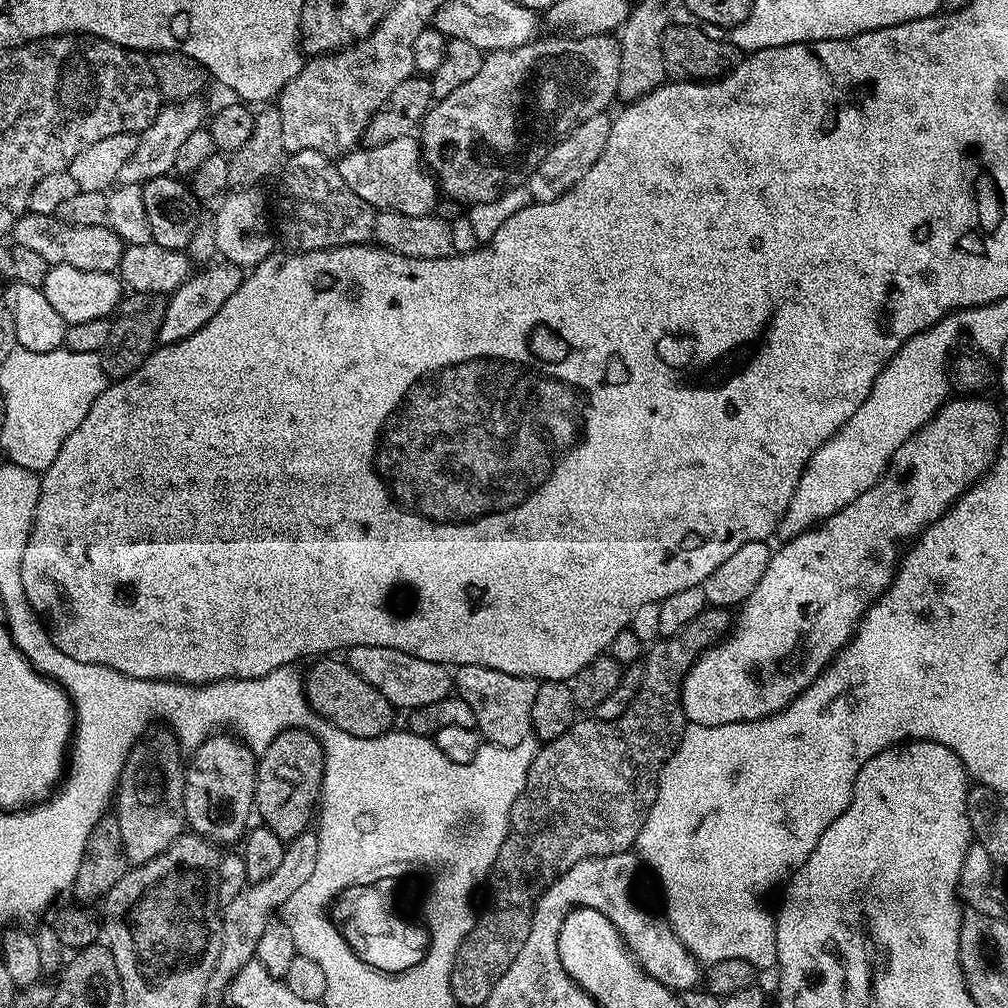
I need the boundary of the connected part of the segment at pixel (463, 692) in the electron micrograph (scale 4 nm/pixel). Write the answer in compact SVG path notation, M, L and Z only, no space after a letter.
M462 664L455 669L454 688L466 706L474 710L476 728L487 743L513 748L531 733L530 710L534 706L534 694L538 694L538 683L531 676L502 674L502 670Z

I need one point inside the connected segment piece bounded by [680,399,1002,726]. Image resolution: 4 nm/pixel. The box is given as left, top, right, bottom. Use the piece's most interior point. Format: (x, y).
(816, 588)

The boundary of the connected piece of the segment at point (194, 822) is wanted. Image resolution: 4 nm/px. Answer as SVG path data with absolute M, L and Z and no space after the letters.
M217 734L201 742L193 756L184 773L185 825L217 846L232 844L236 839L237 843L249 827L248 815L254 812L257 753L231 735Z

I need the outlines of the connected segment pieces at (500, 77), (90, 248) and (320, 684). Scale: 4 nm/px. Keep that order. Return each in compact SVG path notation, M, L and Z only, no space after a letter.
M581 35L580 40L543 40L537 38L530 44L523 44L510 50L498 50L489 52L484 57L482 66L470 82L458 86L454 94L446 94L446 98L436 100L431 110L424 115L418 129L418 143L420 146L420 155L433 177L438 181L438 188L441 193L444 192L452 200L457 200L463 206L481 204L490 202L498 198L503 192L509 192L512 188L519 188L527 185L528 177L532 175L532 169L542 162L546 146L551 145L553 141L562 136L567 136L586 118L594 118L594 114L599 112L608 112L611 109L612 100L617 99L616 91L618 90L618 70L620 69L620 45L615 35L606 36L586 36Z
M25 212L18 218L10 233L11 243L15 246L26 246L38 253L51 266L74 266L74 270L94 270L95 272L115 273L120 267L120 259L125 250L125 243L114 230L103 224L98 226L70 226L57 220L55 216Z
M340 658L317 659L313 663L316 665L304 676L304 697L308 699L312 711L318 713L327 724L338 726L338 730L346 730L346 734L354 734L358 738L383 736L393 727L392 719L398 716L397 709L393 708L391 702L383 694L378 694L378 690L374 690L370 682L362 682L362 678L358 678L358 674L354 674L354 670L350 670L343 659L336 659Z

